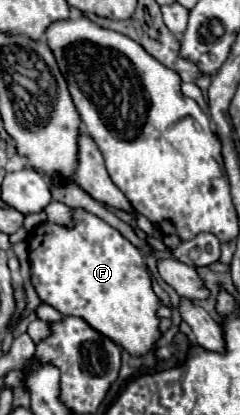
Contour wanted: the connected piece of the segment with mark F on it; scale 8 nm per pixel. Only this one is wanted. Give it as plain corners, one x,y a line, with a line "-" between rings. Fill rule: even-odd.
73,208
73,226
65,228
55,222
43,222
35,226
27,234
29,244
29,266
31,266
31,284
41,302
53,306
63,316
79,316
99,334
111,338
117,346
121,346
131,356
139,358
151,352
159,338
163,336
159,330
157,310
161,308
159,296
153,292
151,274
145,268
143,254
135,248
127,238
123,238
113,226
109,226
99,216

